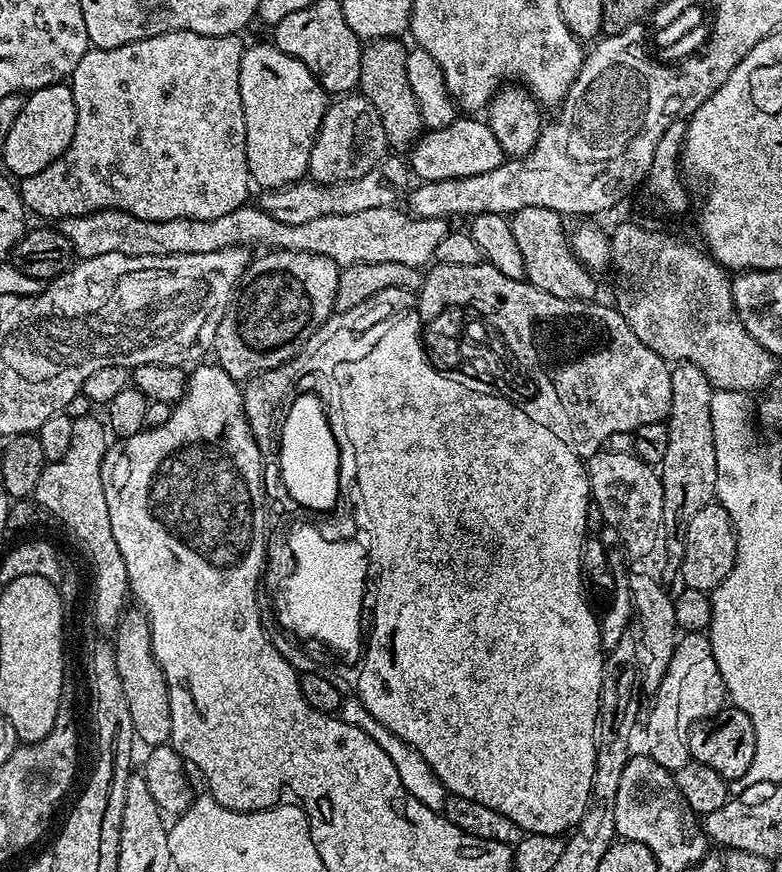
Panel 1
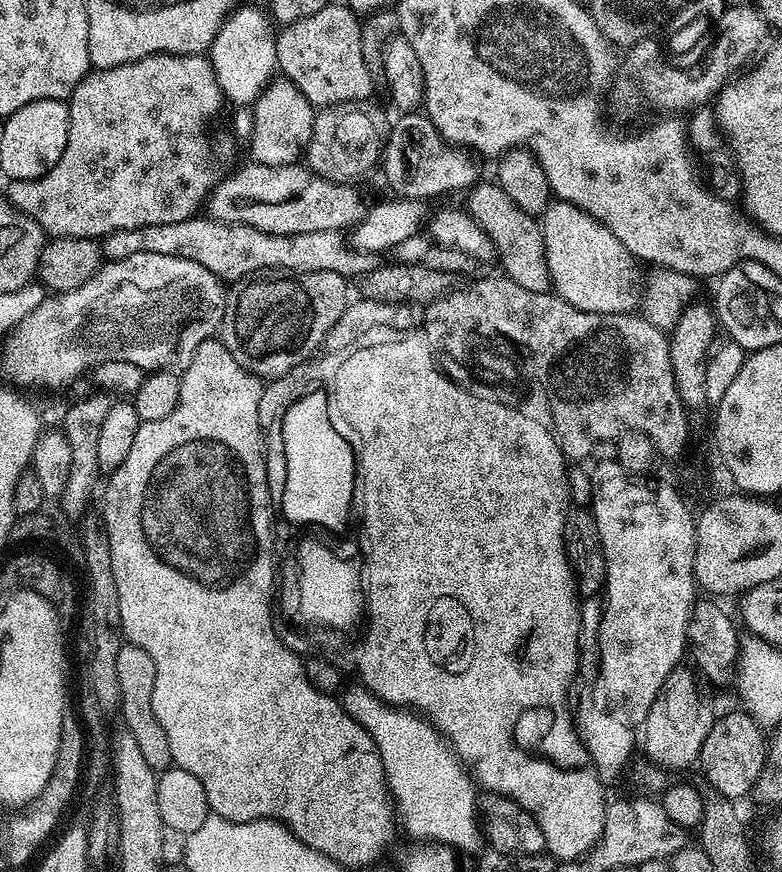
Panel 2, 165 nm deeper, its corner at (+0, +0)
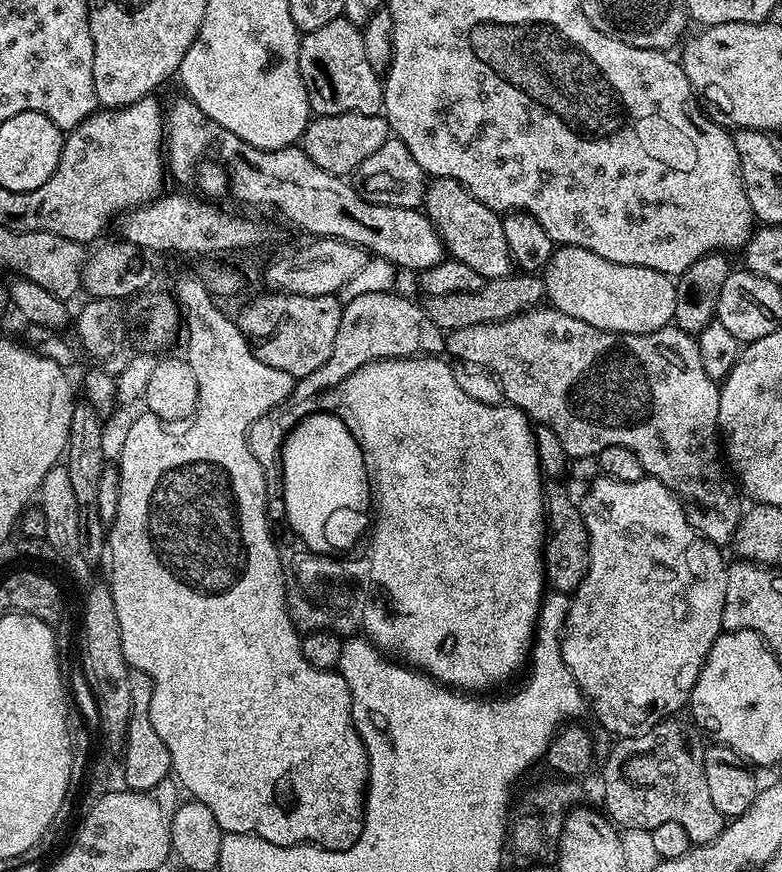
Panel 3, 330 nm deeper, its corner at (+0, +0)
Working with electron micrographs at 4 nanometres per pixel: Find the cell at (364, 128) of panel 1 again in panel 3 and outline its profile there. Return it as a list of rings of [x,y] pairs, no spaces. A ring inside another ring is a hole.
[[[347,112],[309,119],[308,129],[302,137],[302,147],[310,162],[314,162],[314,166],[322,166],[322,170],[330,174],[348,178],[362,162],[366,162],[366,158],[370,158],[370,154],[378,150],[378,146],[382,146],[389,139],[390,129],[383,115]]]

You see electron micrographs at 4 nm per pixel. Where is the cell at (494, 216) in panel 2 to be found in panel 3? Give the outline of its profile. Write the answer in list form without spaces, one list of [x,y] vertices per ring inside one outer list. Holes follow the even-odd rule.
[[[437,176],[427,181],[422,211],[438,230],[447,255],[458,262],[466,262],[473,270],[478,270],[485,281],[497,280],[513,275],[514,265],[510,246],[506,244],[506,230],[501,213],[490,210],[474,194],[470,194],[463,184],[454,178]]]

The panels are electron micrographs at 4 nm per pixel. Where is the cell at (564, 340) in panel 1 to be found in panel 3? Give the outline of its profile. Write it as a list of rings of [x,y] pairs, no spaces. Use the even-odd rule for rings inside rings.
[[[537,306],[502,322],[451,329],[446,336],[446,352],[456,352],[456,356],[464,356],[464,360],[476,360],[476,364],[488,364],[488,368],[496,368],[496,372],[500,372],[500,380],[504,380],[504,388],[508,388],[507,403],[527,412],[537,425],[554,430],[554,434],[558,434],[558,442],[562,442],[562,450],[566,450],[569,458],[576,456],[596,457],[602,450],[606,450],[606,446],[626,446],[626,450],[634,450],[634,454],[638,454],[638,462],[642,462],[645,473],[651,479],[661,480],[675,494],[680,505],[684,507],[686,518],[696,527],[701,536],[705,536],[707,540],[717,546],[724,546],[727,540],[729,543],[735,537],[746,508],[745,505],[740,505],[741,493],[738,491],[733,477],[726,471],[726,464],[722,459],[722,444],[718,439],[720,384],[712,380],[709,374],[706,374],[706,369],[702,366],[702,355],[699,354],[697,337],[693,333],[683,332],[681,328],[675,326],[667,326],[646,334],[607,332],[590,326],[586,322],[578,321],[569,314],[560,313],[553,306]]]

